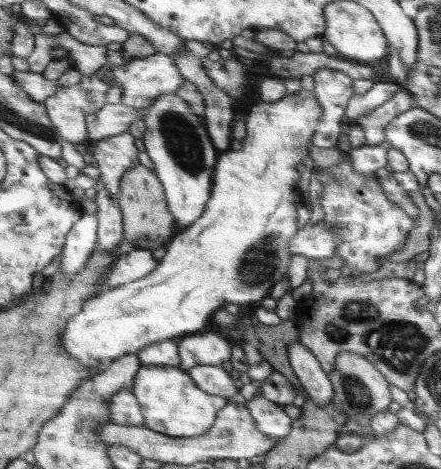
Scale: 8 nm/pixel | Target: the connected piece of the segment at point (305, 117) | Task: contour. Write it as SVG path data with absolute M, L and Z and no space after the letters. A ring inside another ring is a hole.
M302 88L293 94L286 94L282 99L275 101L274 103L257 103L253 105L247 113L246 118L246 137L240 141L242 149L240 151L234 151L230 149L216 161L215 171L213 173L213 185L211 188L211 197L208 203L204 206L204 213L200 215L200 219L192 223L188 229L182 231L177 236L170 239L168 245L166 245L166 253L157 262L156 267L146 277L142 277L140 280L131 281L125 285L117 286L114 289L105 290L104 292L96 295L94 298L88 299L88 302L84 304L80 313L74 315L68 320L66 325L61 344L66 347L69 358L74 358L79 361L80 364L88 366L91 370L100 371L106 367L112 360L126 356L129 353L137 352L139 349L146 348L147 345L155 344L160 340L167 340L170 338L179 339L186 334L193 333L202 329L203 324L212 316L219 307L226 306L229 303L236 304L243 309L247 308L254 302L261 302L270 295L271 290L277 283L280 283L285 279L285 273L287 273L288 266L290 265L290 252L288 244L292 237L296 236L298 230L298 215L296 203L294 203L294 195L292 192L296 191L298 176L300 171L298 167L300 165L307 165L309 162L308 148L311 146L313 133L316 131L320 116L323 109L319 104L315 91Z

